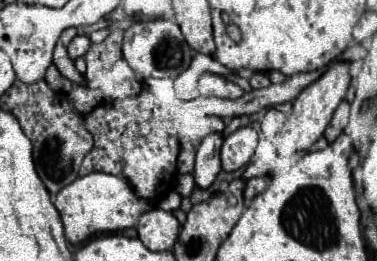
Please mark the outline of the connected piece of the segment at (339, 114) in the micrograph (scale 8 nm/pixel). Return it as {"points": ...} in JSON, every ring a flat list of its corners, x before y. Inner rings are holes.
{"points":[[342,101,340,107,336,109,336,113,334,113,334,117,332,117,332,121,330,121,326,133,324,133,324,137,326,137,328,143,334,143,336,137,344,131,344,127,346,127,346,123,348,123,348,113,350,113,350,105,348,105,346,101]]}

